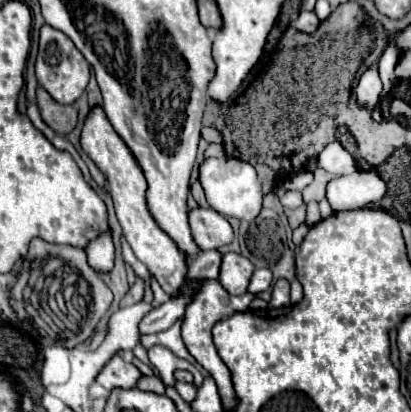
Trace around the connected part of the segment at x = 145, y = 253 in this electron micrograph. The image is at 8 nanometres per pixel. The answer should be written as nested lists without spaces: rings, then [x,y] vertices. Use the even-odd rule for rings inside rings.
[[[101,107],[91,109],[91,113],[85,121],[83,133],[81,133],[81,145],[89,153],[89,157],[99,165],[99,169],[107,175],[117,219],[123,227],[123,235],[125,235],[127,243],[131,245],[131,249],[135,251],[137,259],[149,267],[151,275],[159,281],[159,285],[163,287],[163,291],[167,295],[177,297],[179,291],[187,285],[185,273],[189,269],[189,257],[177,247],[177,243],[157,225],[157,221],[149,213],[147,197],[145,197],[147,179],[145,179],[143,171],[139,169],[139,165],[135,163],[125,141],[113,131],[113,127],[109,127],[109,121],[105,119]]]

